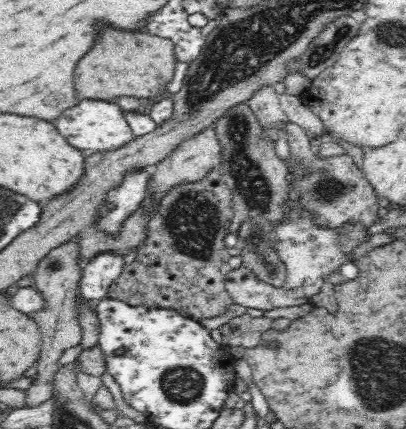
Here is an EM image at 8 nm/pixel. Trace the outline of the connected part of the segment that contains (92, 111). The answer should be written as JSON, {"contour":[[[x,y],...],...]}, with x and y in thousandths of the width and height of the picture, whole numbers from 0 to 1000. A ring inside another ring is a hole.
{"contour":[[[200,231],[175,252],[165,252],[145,280],[131,280],[131,289],[145,298],[143,305],[175,340],[192,345],[212,364],[288,350],[333,319],[305,263],[300,252],[276,235]]]}

